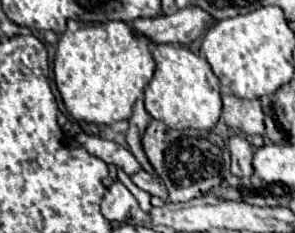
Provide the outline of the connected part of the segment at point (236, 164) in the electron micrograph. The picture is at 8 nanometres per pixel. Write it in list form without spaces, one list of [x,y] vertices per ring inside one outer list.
[[[231,136],[227,140],[227,148],[231,152],[231,172],[235,176],[249,176],[251,174],[251,154],[253,148],[245,136]]]

